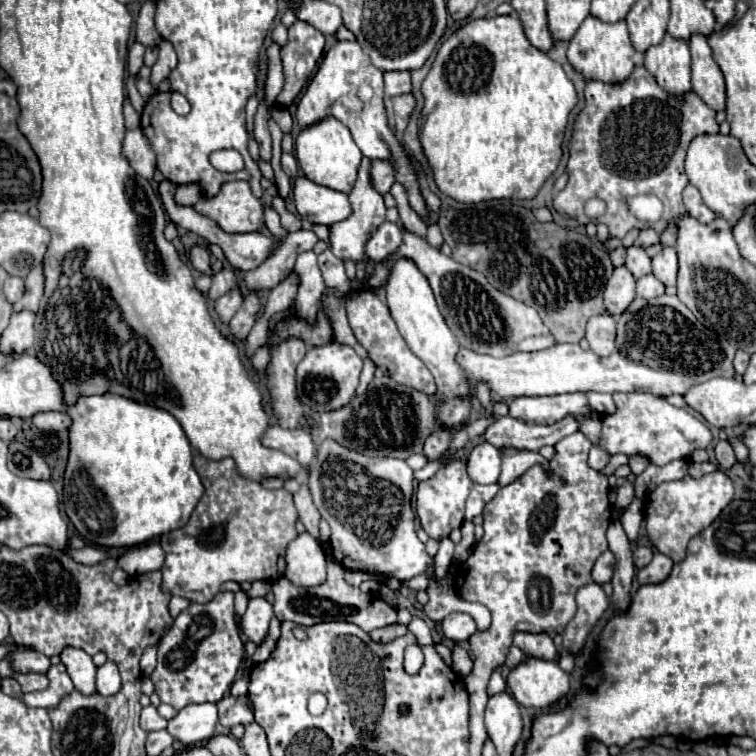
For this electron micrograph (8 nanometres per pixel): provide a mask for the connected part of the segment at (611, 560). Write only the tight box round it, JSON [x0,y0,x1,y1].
[592,550,616,584]

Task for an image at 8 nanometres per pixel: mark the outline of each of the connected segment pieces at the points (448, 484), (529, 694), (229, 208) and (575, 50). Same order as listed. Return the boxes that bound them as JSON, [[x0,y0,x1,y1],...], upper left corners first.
[[416,460,472,540],[508,658,570,708],[194,182,264,234],[568,16,634,84]]

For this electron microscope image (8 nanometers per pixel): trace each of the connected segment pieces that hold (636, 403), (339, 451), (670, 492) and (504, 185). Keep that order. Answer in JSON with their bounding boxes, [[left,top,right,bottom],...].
[[598,392,714,466],[308,440,434,580],[646,470,734,562],[420,16,578,204]]

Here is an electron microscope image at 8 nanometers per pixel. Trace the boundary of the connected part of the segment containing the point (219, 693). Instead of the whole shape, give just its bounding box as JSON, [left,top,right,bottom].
[150,592,244,710]

